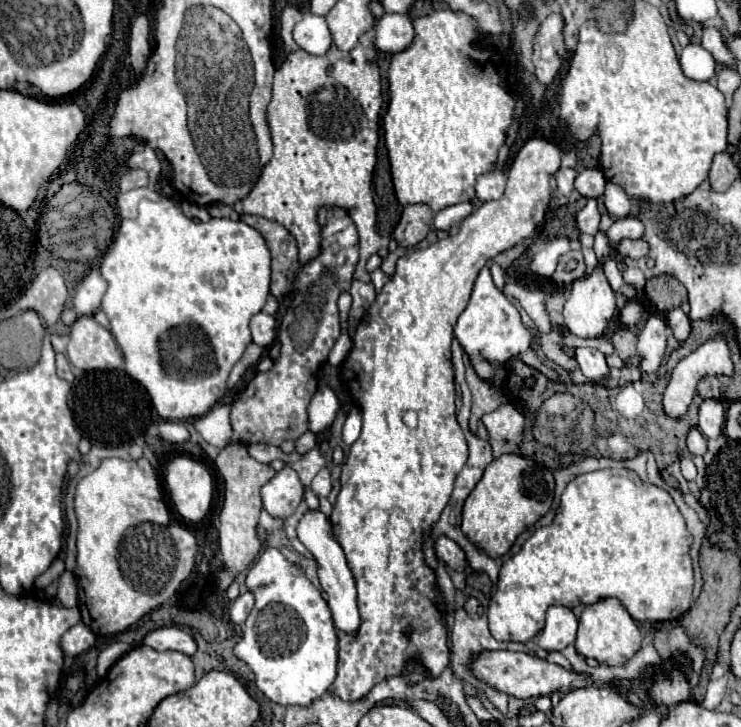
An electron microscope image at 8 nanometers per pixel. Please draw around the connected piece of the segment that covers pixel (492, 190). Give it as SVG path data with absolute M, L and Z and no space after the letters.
M494 167L488 173L482 173L476 181L476 197L480 201L490 201L490 199L498 199L504 193L504 185L506 185L506 175L502 171L502 167Z

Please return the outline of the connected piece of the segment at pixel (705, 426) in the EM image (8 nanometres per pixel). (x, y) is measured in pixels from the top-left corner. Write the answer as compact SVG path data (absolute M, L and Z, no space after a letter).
M706 399L702 405L700 405L700 411L698 411L700 419L698 419L698 429L704 437L708 439L716 439L718 435L722 435L722 427L724 427L724 405L720 401L714 401L714 399Z

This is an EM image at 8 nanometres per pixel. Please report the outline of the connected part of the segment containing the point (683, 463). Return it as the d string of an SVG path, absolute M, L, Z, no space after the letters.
M686 455L680 457L680 469L682 469L682 475L684 475L686 481L694 481L696 479L696 465Z

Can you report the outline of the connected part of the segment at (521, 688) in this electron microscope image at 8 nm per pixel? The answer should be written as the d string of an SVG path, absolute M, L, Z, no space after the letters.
M500 651L500 653L482 653L476 657L472 663L472 671L478 679L486 681L488 685L496 687L498 691L504 691L508 695L514 695L518 699L528 699L528 697L540 697L540 695L552 695L556 691L570 691L578 687L592 687L594 681L588 673L578 673L564 669L560 665L552 665L536 655L528 653L514 653L514 651Z

